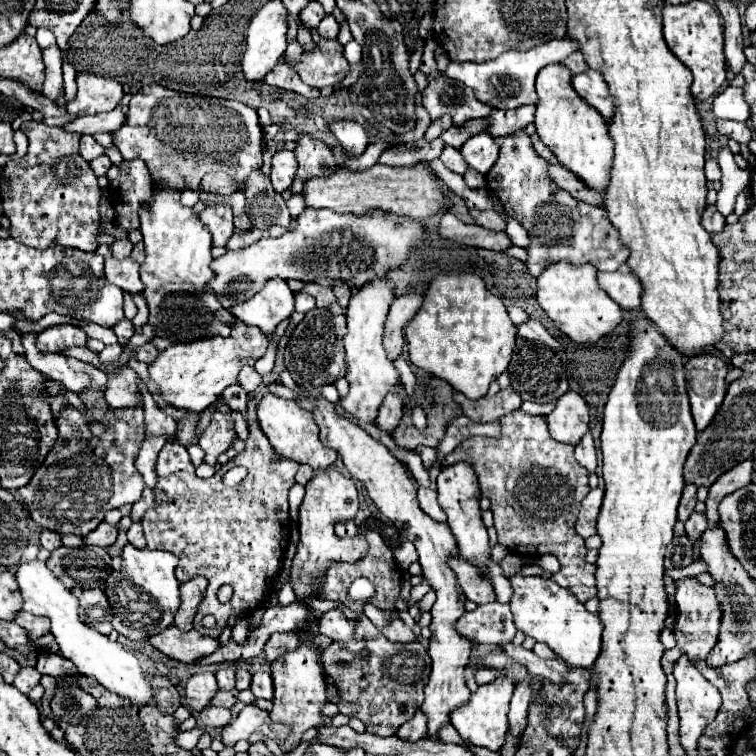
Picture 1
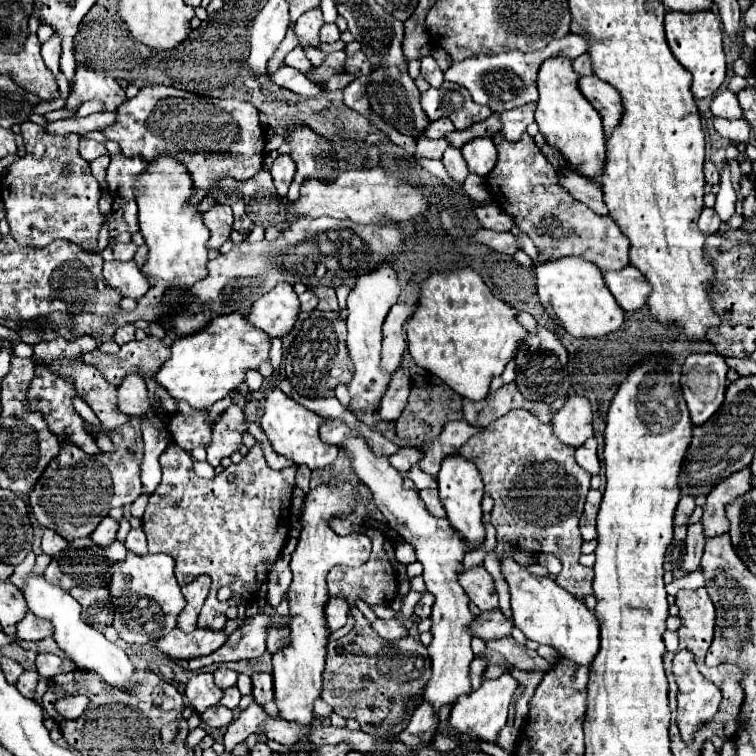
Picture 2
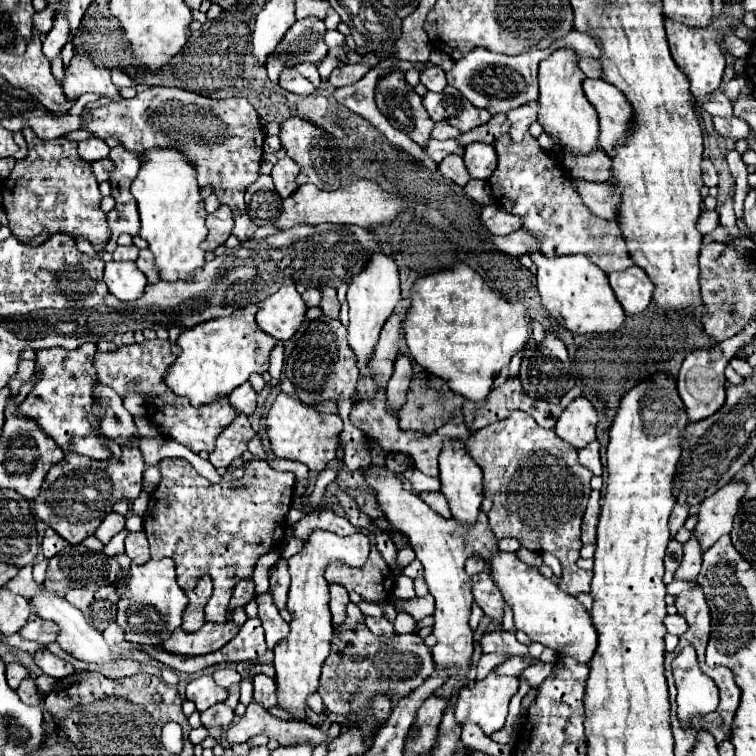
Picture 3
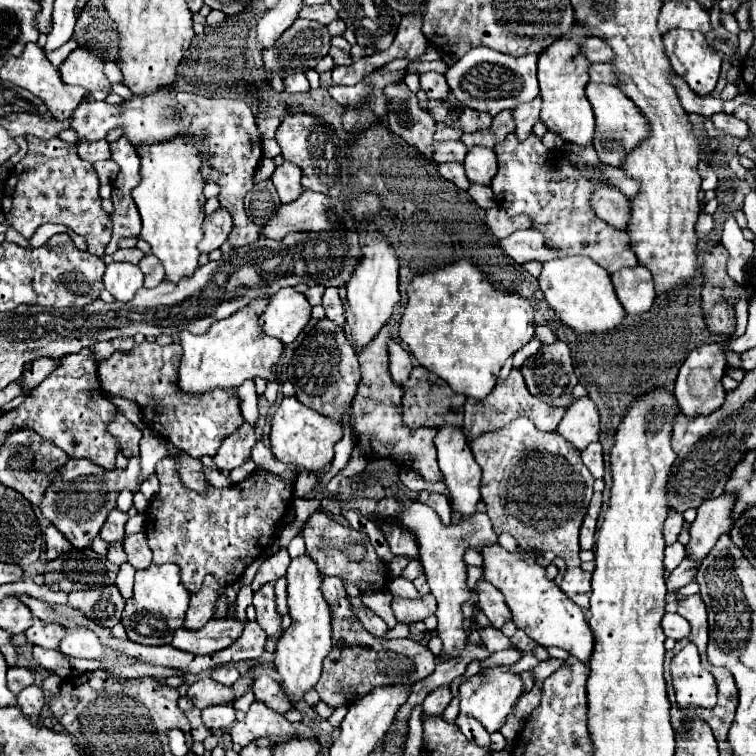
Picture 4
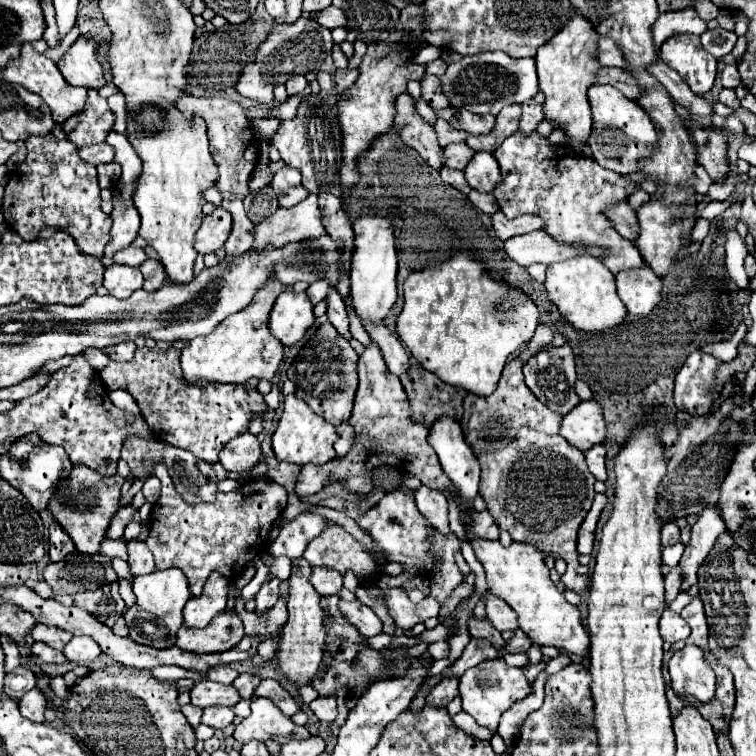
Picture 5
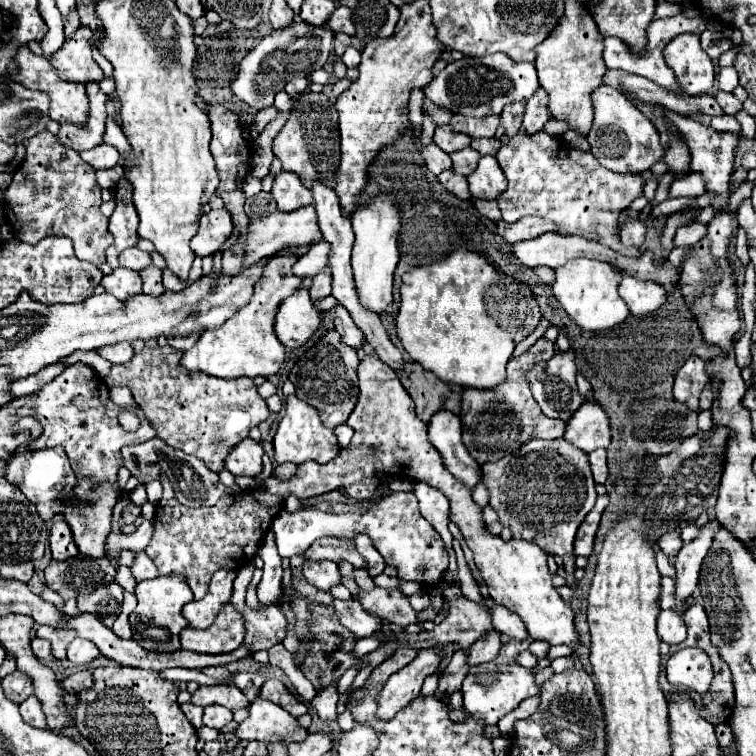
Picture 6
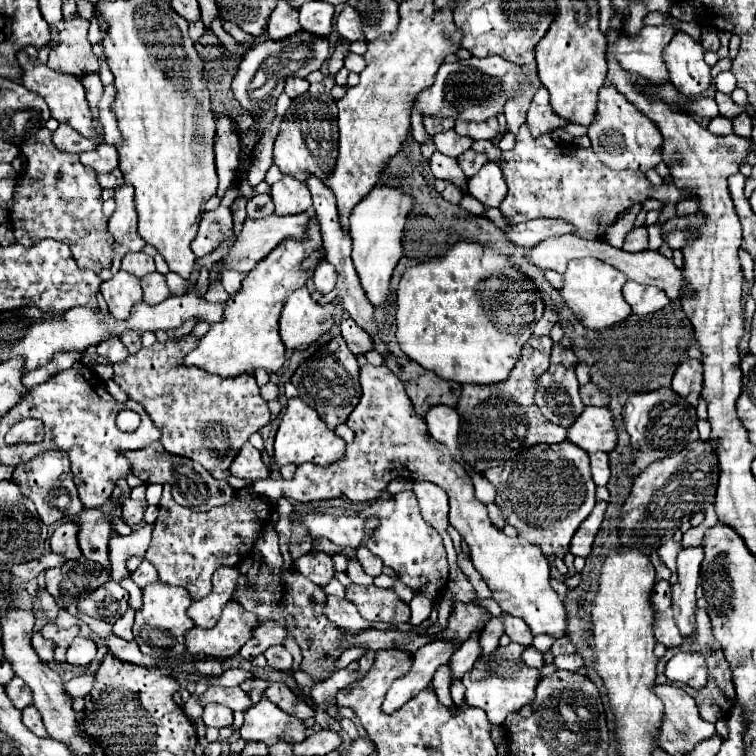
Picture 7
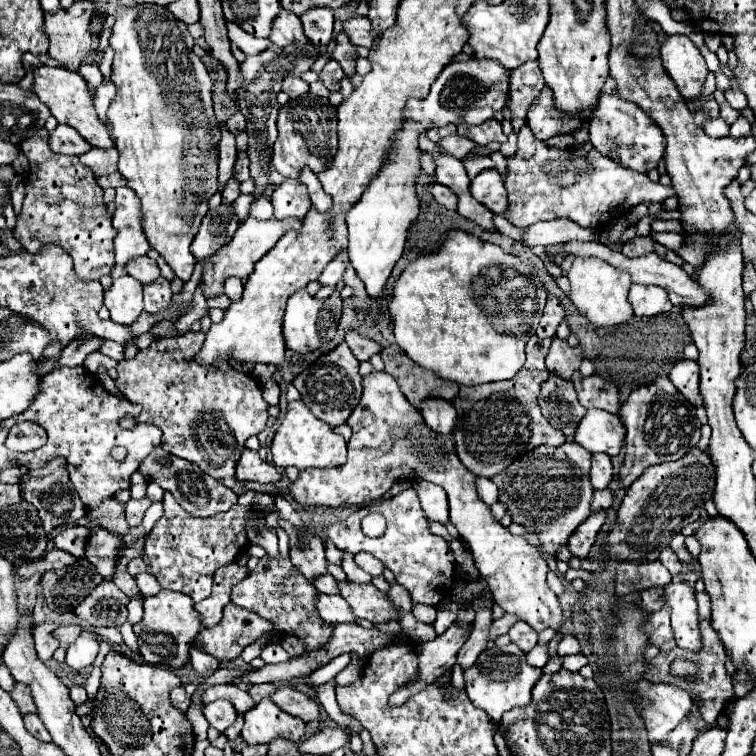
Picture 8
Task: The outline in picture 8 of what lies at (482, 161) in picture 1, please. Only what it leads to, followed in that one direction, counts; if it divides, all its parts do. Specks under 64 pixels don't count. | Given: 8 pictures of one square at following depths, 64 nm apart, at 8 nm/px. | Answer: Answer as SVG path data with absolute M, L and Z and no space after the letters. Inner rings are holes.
M484 170L480 172L472 184L470 184L470 192L472 196L484 204L486 208L490 208L494 214L504 214L508 208L508 198L506 198L506 188L504 182L498 174L498 170Z

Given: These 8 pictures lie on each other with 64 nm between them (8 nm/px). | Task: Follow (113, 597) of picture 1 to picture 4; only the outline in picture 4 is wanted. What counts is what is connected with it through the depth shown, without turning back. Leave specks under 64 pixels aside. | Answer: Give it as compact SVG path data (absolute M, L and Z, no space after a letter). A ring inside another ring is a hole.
M162 564L146 568L146 572L136 572L134 580L134 598L126 602L122 612L122 624L128 632L128 638L138 644L148 646L166 646L172 642L174 632L182 626L184 614L188 610L190 592L180 580L180 568L176 564Z

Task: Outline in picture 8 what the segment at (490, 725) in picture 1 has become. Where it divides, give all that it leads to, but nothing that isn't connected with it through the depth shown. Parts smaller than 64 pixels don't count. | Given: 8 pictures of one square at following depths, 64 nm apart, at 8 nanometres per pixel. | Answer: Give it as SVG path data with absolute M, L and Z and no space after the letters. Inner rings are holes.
M516 644L490 646L464 672L466 694L476 708L484 710L492 720L498 722L504 712L508 712L516 706L526 706L530 702L530 692L532 692L532 688L540 676L542 676L542 670L532 668L526 662L526 654L520 652L520 648L516 648Z

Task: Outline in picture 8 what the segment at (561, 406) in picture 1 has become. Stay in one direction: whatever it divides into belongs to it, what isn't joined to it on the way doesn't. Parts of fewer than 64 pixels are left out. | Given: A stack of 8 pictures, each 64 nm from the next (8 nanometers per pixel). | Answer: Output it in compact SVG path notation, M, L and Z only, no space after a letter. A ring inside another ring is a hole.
M588 410L574 436L574 440L592 454L606 452L608 456L616 456L620 452L624 438L626 428L622 420L604 410Z

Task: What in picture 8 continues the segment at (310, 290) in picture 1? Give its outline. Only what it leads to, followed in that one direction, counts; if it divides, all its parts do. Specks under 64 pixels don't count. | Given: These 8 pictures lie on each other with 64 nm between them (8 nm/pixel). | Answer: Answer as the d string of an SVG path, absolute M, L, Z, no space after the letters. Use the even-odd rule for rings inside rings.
M348 330L346 332L346 344L348 348L352 350L352 354L360 360L360 362L366 362L370 360L374 354L380 354L382 352L382 346L368 340L368 338L362 338L360 334L356 334L354 330Z

